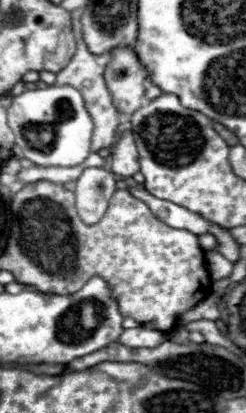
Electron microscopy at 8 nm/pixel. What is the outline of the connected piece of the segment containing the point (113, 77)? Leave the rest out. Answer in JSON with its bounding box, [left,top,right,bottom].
[104,46,150,114]

